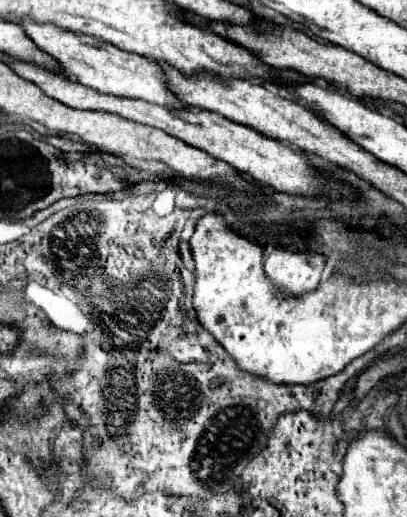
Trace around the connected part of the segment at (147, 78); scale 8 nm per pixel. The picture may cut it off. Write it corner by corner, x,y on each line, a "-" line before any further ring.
24,18
24,22
18,22
18,24
24,28
28,38
32,38
36,46
40,46
40,50
44,50
46,54
52,54
52,58
60,62
60,72
64,76
76,78
76,82
88,88
100,90
104,94
114,94
122,98
140,98
152,104
184,108
184,104
172,92
168,92
164,72
154,60
148,60
132,52
124,52
100,38
92,38
86,34
72,34
70,30
64,30
60,26
32,22
30,18

